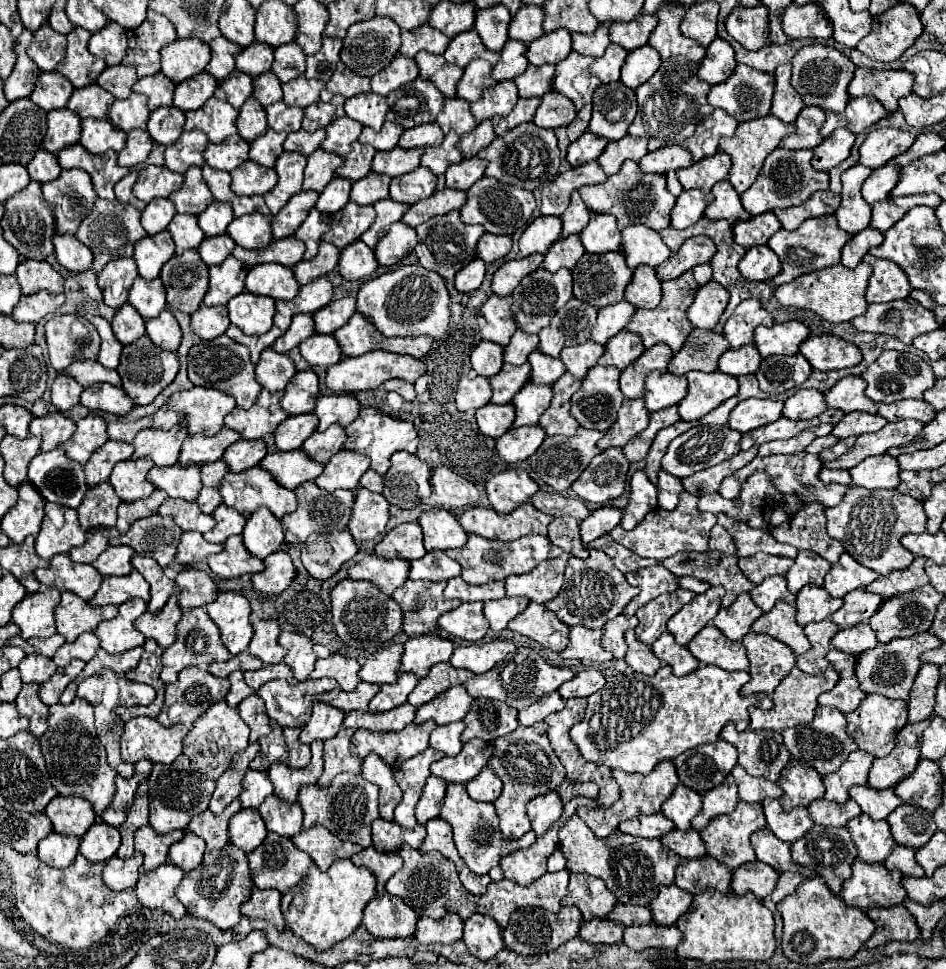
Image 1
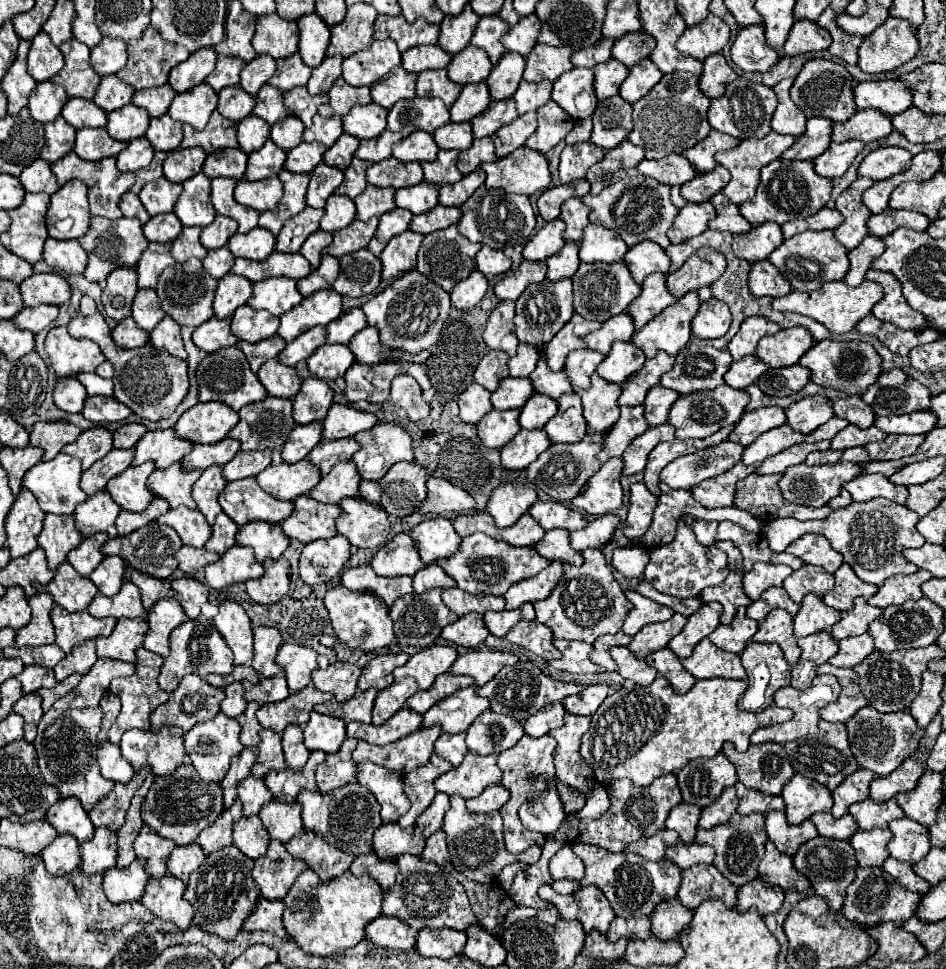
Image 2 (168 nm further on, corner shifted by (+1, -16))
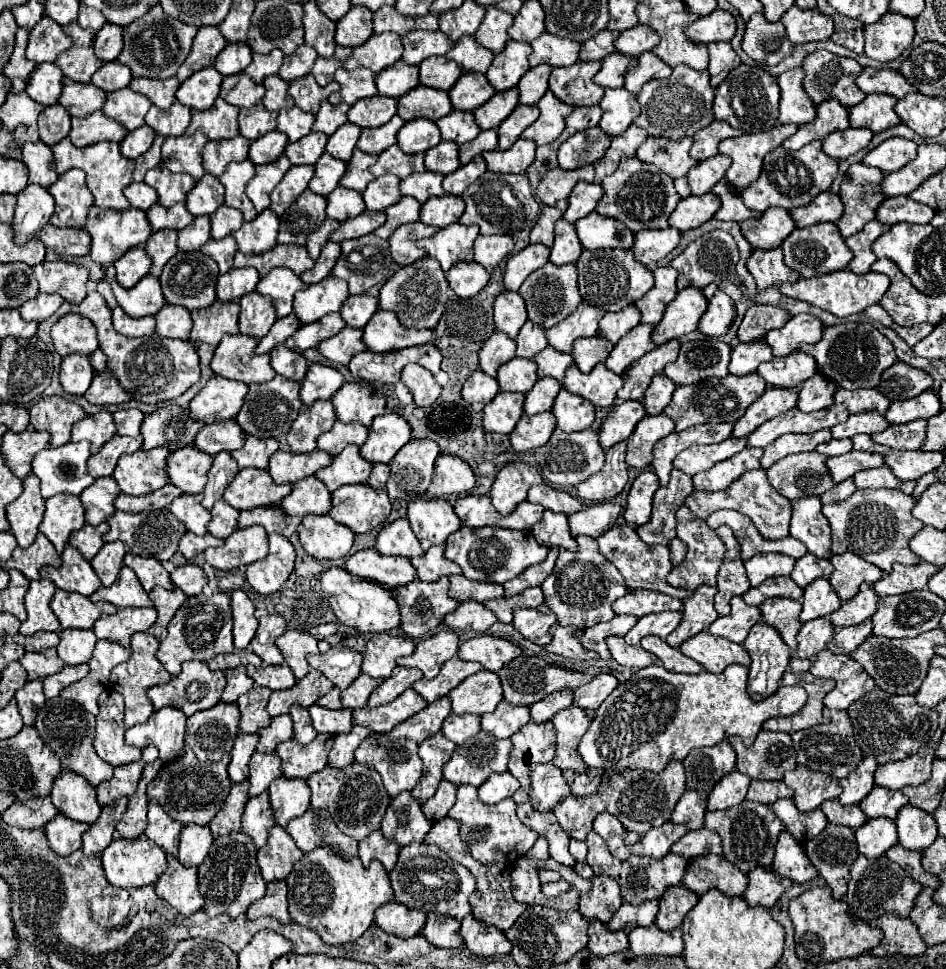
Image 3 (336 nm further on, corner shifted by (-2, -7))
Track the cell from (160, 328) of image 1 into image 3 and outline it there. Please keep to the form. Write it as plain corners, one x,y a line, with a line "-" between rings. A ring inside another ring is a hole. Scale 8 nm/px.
164,305
156,313
156,333
160,337
176,337
176,339
188,339
188,333
192,329
190,311
180,305

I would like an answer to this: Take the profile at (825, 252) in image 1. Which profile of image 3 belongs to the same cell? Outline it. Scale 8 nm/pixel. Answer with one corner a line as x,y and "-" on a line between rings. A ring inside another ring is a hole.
818,223
812,227
796,229
792,235
784,239
782,249
784,249
784,261
802,277
816,277
830,271
838,271
852,261
852,251
846,247
844,237
840,235
834,223

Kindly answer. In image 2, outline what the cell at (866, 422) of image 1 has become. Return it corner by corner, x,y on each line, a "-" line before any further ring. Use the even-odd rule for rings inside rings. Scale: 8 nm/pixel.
849,424
847,428
843,428
843,430
831,440
831,448
833,448
833,450
847,450
847,448
853,448
853,446
867,446
869,442
883,440
885,436
887,436
887,434
881,432
881,430
875,428
875,426
863,430
863,428
857,428
857,426

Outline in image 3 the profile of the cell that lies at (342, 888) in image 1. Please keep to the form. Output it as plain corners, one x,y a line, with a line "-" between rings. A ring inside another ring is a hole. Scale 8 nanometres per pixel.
330,847
304,853
304,857
294,863
286,883
292,921
312,929
328,945
342,945
360,939
360,935
372,925
374,911
394,897
382,863
372,861
364,867
358,857
346,861
346,857
340,857

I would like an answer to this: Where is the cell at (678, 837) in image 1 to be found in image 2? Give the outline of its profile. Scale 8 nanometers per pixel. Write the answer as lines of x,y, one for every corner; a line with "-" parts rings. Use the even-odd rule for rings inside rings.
677,842
665,850
665,858
677,864
681,870
697,866
697,864
711,864
715,858
715,852
711,846
699,846
699,844
683,844

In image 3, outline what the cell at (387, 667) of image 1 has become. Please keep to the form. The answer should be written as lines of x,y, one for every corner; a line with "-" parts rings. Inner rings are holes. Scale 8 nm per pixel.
376,633
366,643
362,671
368,673
370,677
386,679
392,673
392,669
396,667
396,659
400,655
412,655
414,649
416,649
414,641
408,637

